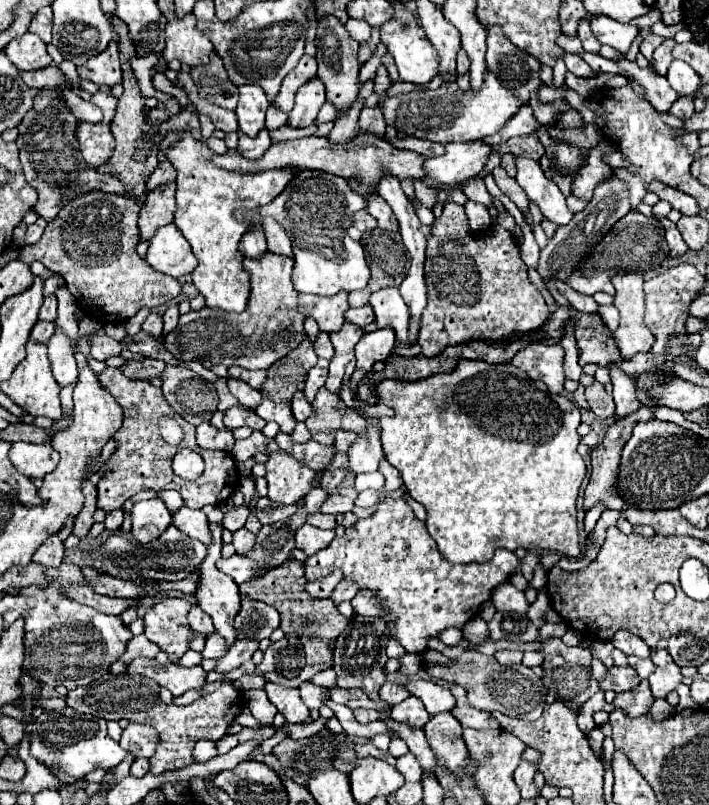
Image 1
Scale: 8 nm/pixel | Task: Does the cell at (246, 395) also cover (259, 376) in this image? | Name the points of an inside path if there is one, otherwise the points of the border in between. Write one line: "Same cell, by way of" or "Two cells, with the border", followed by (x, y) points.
Two cells, with the border (229, 377), (236, 378), (237, 380), (242, 380), (243, 382), (247, 382), (247, 384), (251, 386), (251, 388), (261, 391)

